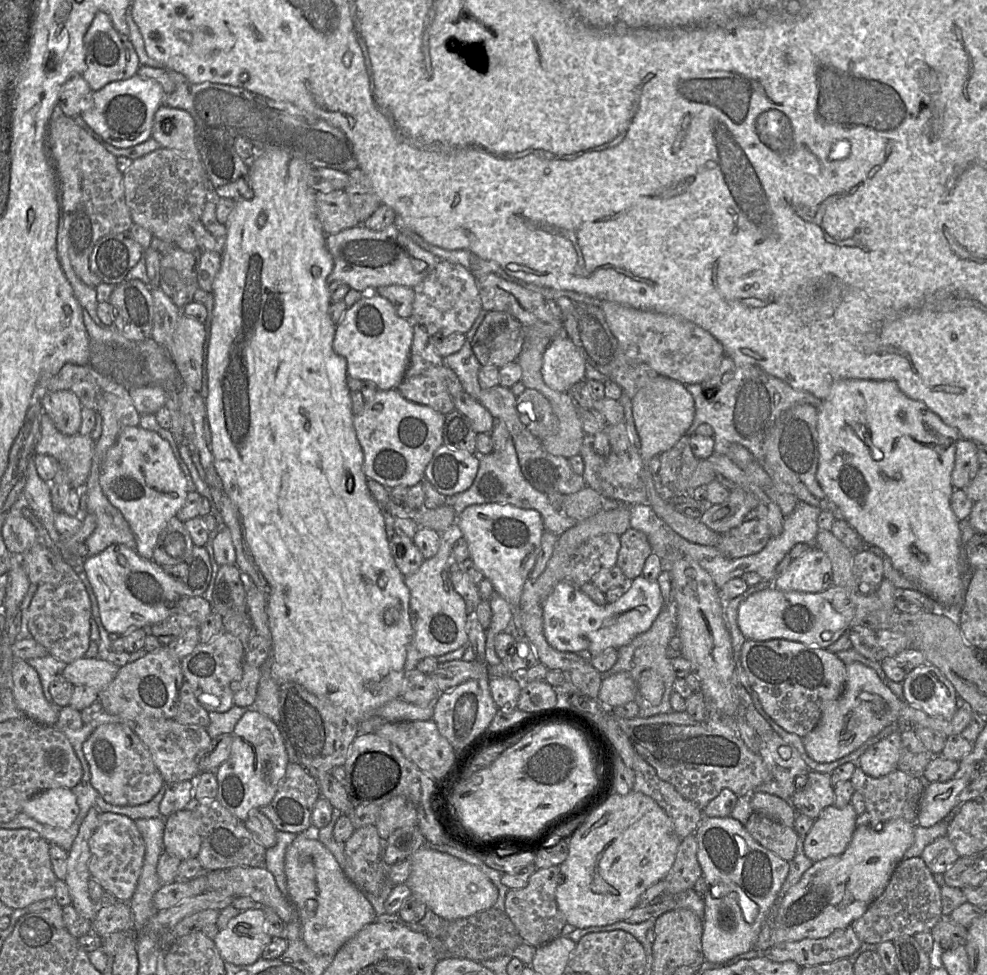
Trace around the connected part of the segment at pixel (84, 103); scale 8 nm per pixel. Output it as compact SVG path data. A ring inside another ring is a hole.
M75 75L62 85L57 104L67 117L78 117L91 108L91 91L83 76Z

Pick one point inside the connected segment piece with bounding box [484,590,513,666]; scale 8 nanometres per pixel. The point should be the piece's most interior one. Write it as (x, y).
(501, 612)

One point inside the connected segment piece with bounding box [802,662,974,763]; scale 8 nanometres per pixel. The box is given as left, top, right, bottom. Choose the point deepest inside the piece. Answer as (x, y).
(866, 706)

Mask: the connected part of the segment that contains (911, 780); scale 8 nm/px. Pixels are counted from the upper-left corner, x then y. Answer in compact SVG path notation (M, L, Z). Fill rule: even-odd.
M856 766L850 782L855 791L863 796L866 812L869 814L869 826L872 828L875 829L878 825L895 819L903 819L911 823L917 822L919 804L924 791L918 778L901 770L874 778L866 775L859 766Z

